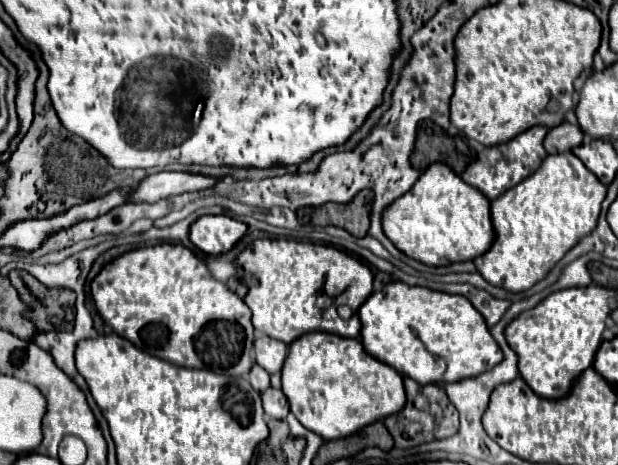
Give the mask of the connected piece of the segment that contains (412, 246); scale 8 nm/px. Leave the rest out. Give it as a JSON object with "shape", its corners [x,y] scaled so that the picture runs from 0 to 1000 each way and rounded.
{"shape":[[[715,348],[696,353],[663,413],[621,452],[618,490],[644,538],[696,572],[767,559],[773,546],[783,546],[799,516],[793,430],[773,413],[773,404],[748,391],[748,383]]]}

